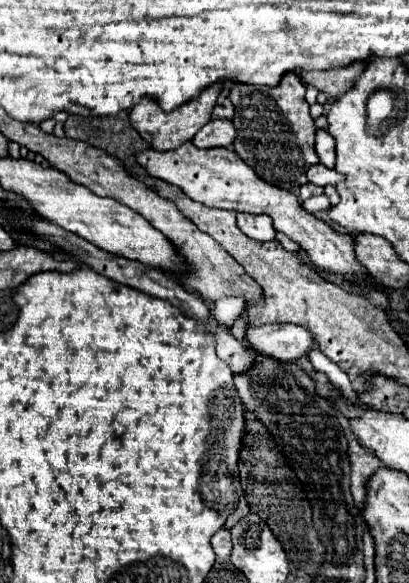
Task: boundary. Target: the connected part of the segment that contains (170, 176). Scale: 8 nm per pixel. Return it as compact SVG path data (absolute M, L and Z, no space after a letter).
M184 142L180 148L168 150L168 152L144 150L138 154L136 160L140 166L144 166L148 170L150 176L162 178L162 180L182 188L182 192L196 202L202 202L202 204L214 206L214 208L224 208L224 210L268 214L274 220L274 228L278 232L286 234L290 240L298 242L308 252L312 264L316 264L316 268L320 272L336 274L336 276L344 278L346 282L360 286L362 290L358 290L358 294L364 296L372 306L376 306L384 312L390 310L388 294L382 290L382 286L374 284L372 278L364 274L362 264L356 260L354 236L336 232L330 226L330 222L324 222L324 220L312 216L310 212L306 212L302 208L302 204L298 202L296 194L276 188L276 186L270 186L268 182L258 178L254 174L254 170L250 170L250 166L246 166L238 158L238 154L234 150L228 150L228 148L200 150L192 142Z

